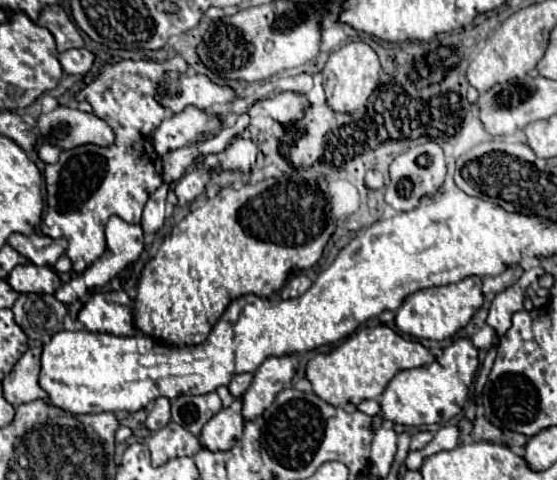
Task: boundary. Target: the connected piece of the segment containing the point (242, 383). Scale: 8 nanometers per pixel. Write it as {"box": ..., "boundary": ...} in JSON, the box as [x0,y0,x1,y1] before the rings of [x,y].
{"box":[228,373,254,397],"boundary":[[[240,373],[238,377],[232,377],[232,381],[230,381],[230,385],[228,385],[230,393],[232,393],[234,397],[242,397],[242,393],[248,389],[248,385],[250,385],[252,379],[254,379],[254,373]]]}

